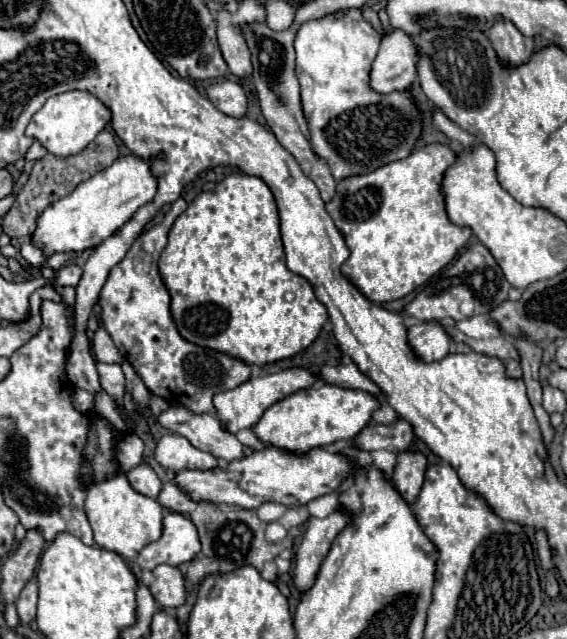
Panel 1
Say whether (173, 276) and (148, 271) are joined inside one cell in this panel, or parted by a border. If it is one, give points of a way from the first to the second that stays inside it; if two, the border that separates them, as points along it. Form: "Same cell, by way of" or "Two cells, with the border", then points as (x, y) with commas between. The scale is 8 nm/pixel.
Two cells, with the border (174, 221), (174, 225), (168, 234), (167, 246), (162, 250), (158, 262), (158, 270), (166, 290), (170, 293), (170, 312), (178, 331)

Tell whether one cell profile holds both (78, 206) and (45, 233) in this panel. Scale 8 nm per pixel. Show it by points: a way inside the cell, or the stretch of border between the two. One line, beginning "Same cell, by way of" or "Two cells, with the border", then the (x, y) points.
Same cell, by way of (65, 207)

